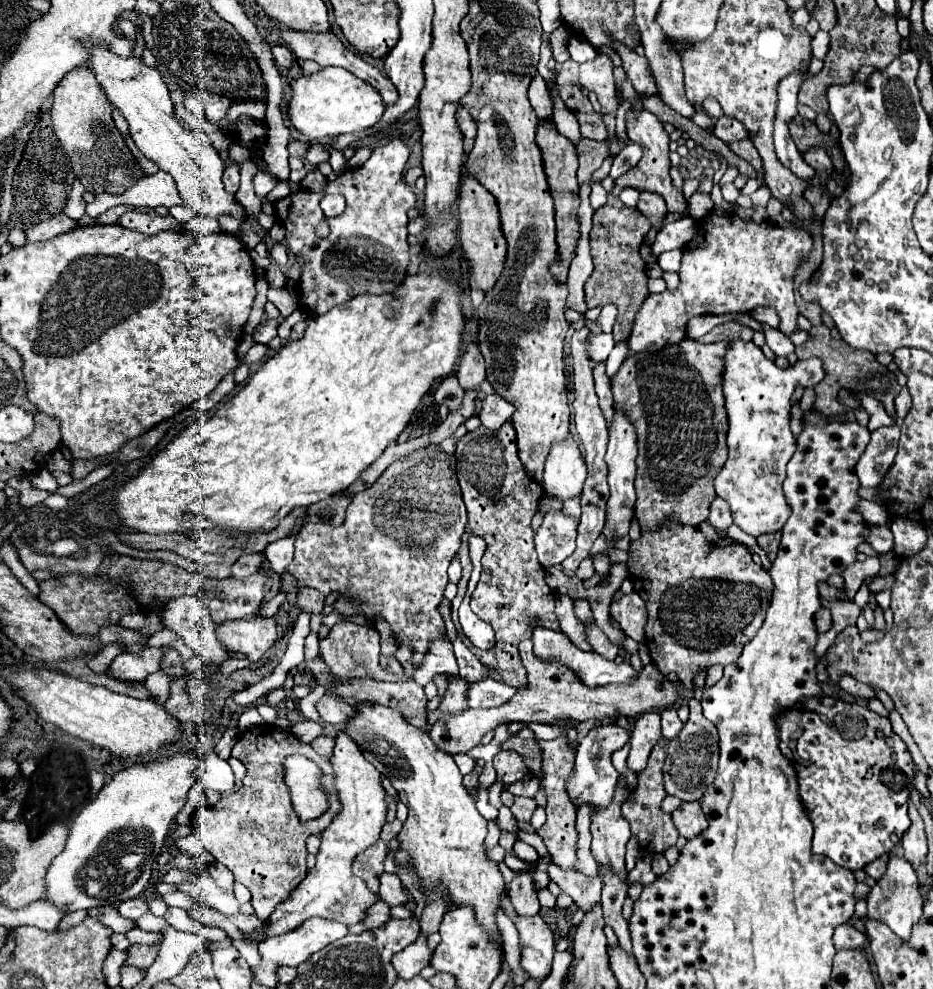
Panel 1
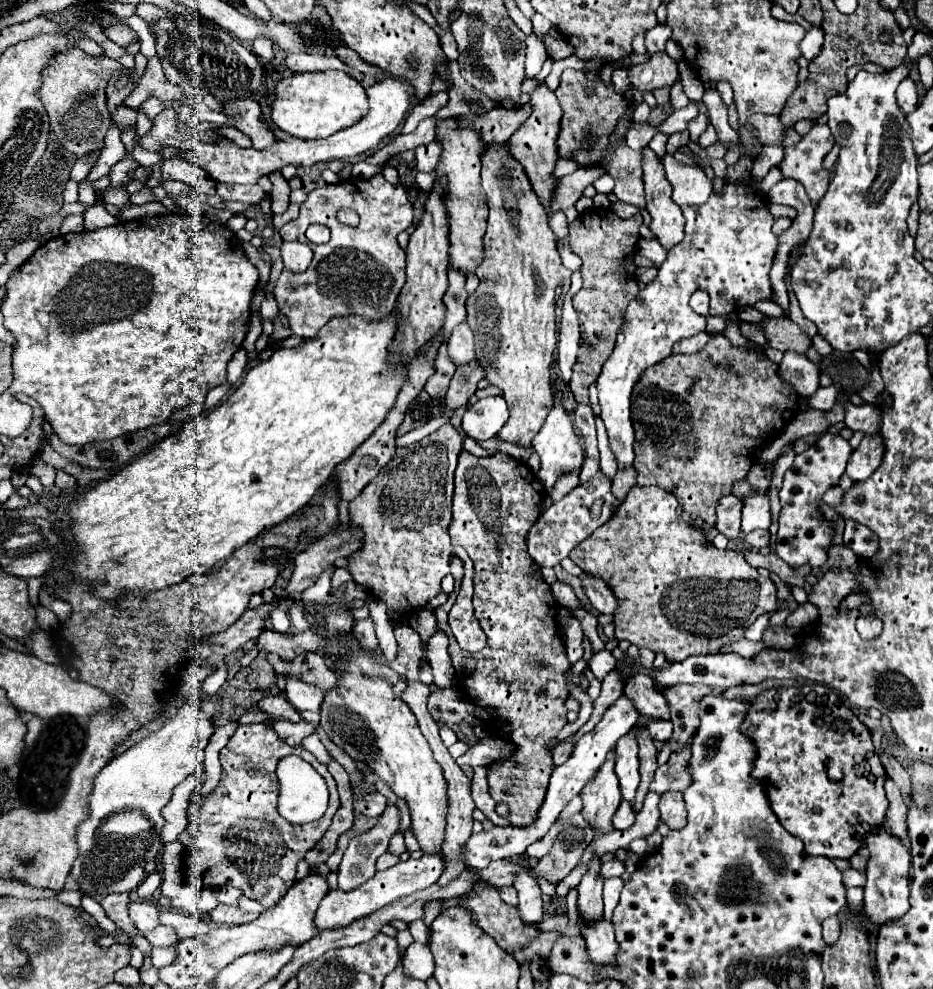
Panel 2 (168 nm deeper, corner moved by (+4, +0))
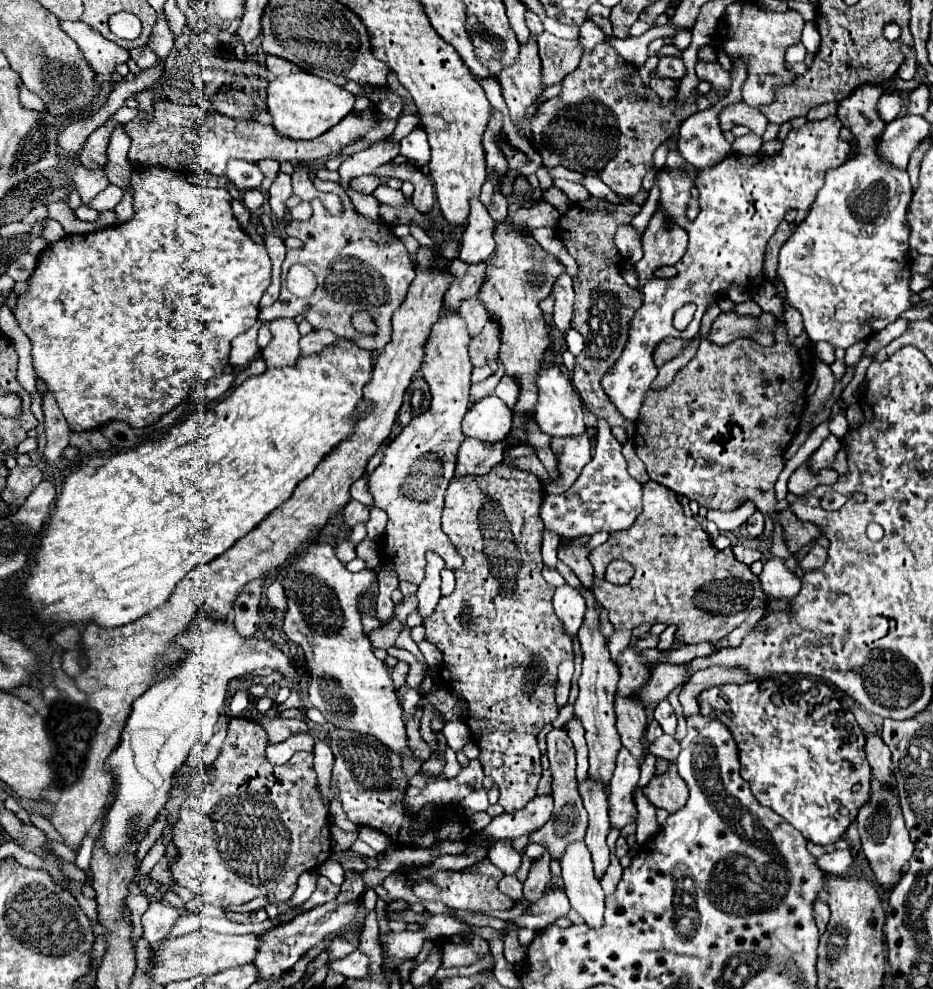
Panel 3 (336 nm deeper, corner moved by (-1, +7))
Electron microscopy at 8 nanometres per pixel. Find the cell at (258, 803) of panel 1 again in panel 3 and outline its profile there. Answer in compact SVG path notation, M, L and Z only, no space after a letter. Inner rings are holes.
M231 717L223 751L209 773L211 781L199 781L191 787L191 795L183 801L179 821L173 827L173 841L179 849L179 859L171 867L175 881L179 885L185 885L185 879L187 885L199 883L209 901L219 907L243 905L257 897L267 897L277 905L285 903L297 887L297 877L307 869L317 869L331 855L329 803L317 789L313 753L299 751L285 765L273 765L265 755L267 743L269 735L259 723Z

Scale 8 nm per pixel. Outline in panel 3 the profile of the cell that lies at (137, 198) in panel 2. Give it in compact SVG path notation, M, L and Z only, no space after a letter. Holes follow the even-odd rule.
M143 167L143 169L135 169L133 175L131 175L131 187L137 187L137 213L127 221L127 223L121 223L121 225L113 225L113 227L107 227L107 229L99 229L99 231L93 231L93 233L83 233L83 235L65 235L63 239L51 243L41 255L39 255L39 261L37 261L37 267L33 271L33 275L27 279L29 283L29 289L19 297L17 301L17 307L13 309L13 315L19 323L19 327L25 331L25 335L31 339L33 343L33 367L35 367L35 373L37 373L37 379L45 381L47 389L53 393L53 397L57 399L57 405L61 409L61 413L65 415L67 423L69 423L69 429L71 431L91 431L91 429L99 429L111 421L123 421L127 423L129 427L147 427L147 425L153 425L161 419L161 415L165 415L167 411L171 411L175 405L187 401L191 397L191 393L195 391L197 385L203 385L205 381L209 381L211 377L219 377L223 371L225 371L225 365L229 365L229 353L231 353L231 341L247 331L249 327L255 325L257 321L257 315L259 315L259 299L261 295L265 293L265 289L269 287L271 283L271 259L269 259L269 253L263 245L257 245L253 243L253 239L241 229L241 225L237 223L233 211L231 211L231 195L227 189L207 189L207 187L201 187L201 185L195 185L195 183L189 183L181 173L177 171L171 171L171 169L165 169L165 167Z

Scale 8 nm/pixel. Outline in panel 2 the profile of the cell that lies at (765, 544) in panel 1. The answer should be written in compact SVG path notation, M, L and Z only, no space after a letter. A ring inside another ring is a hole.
M756 530L756 532L746 534L746 544L752 546L752 548L756 548L756 550L770 546L770 534L768 534L768 530Z

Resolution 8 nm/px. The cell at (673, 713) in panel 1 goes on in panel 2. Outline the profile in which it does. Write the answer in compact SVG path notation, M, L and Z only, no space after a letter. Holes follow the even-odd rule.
M652 720L648 724L648 730L652 734L652 740L656 742L666 742L672 734L672 722L666 722L666 720Z

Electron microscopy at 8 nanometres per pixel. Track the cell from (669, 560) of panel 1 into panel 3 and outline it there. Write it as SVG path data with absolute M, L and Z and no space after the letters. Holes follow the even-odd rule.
M647 481L643 485L643 511L637 521L625 531L611 533L601 547L589 553L589 561L593 563L597 577L593 595L609 611L609 619L619 631L631 631L633 627L643 623L663 623L675 625L675 639L687 645L695 645L701 641L717 643L733 629L737 629L753 609L765 607L769 603L769 595L763 591L759 575L755 575L749 565L737 561L731 547L723 551L715 549L699 521L685 517L683 505L677 501L677 495L655 481ZM613 559L625 559L633 565L635 575L627 585L613 585L605 581L605 569Z

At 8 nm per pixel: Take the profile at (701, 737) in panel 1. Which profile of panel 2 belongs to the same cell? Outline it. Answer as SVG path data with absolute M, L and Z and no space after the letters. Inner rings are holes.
M690 742L670 756L670 760L656 768L656 776L648 790L652 792L666 792L666 790L678 790L684 792L690 786L690 774L688 774L688 758L690 758Z

